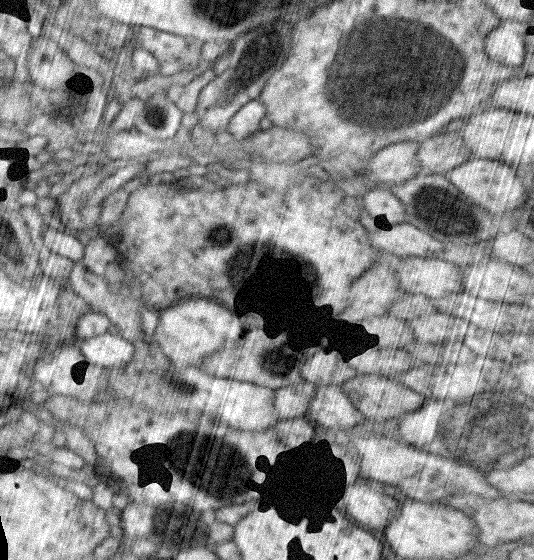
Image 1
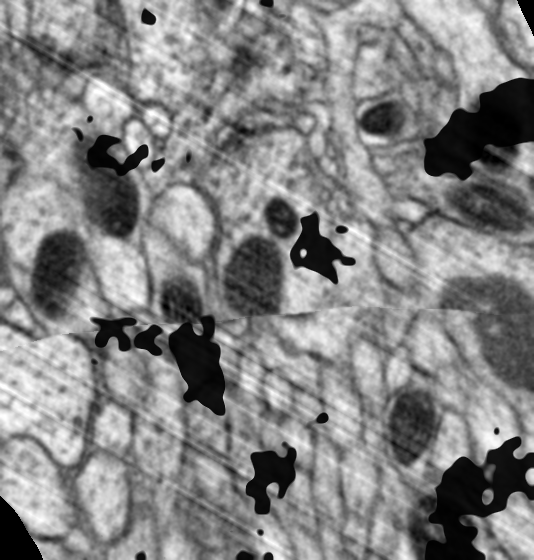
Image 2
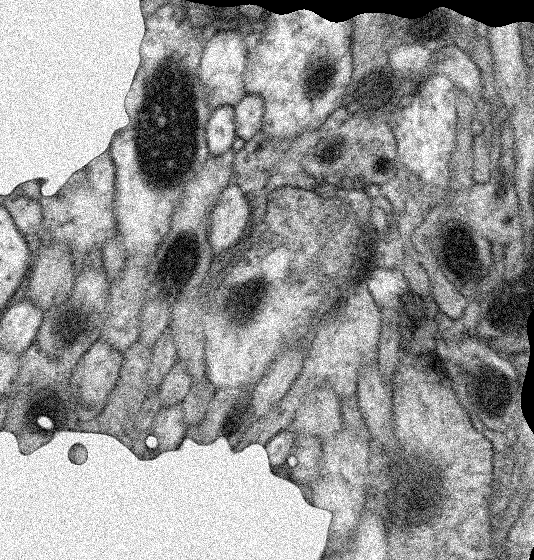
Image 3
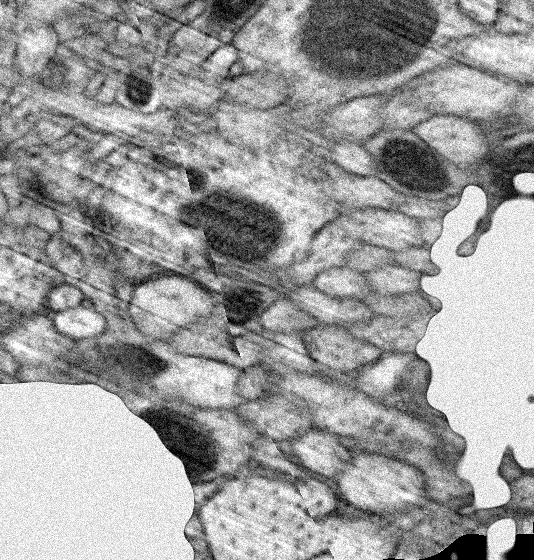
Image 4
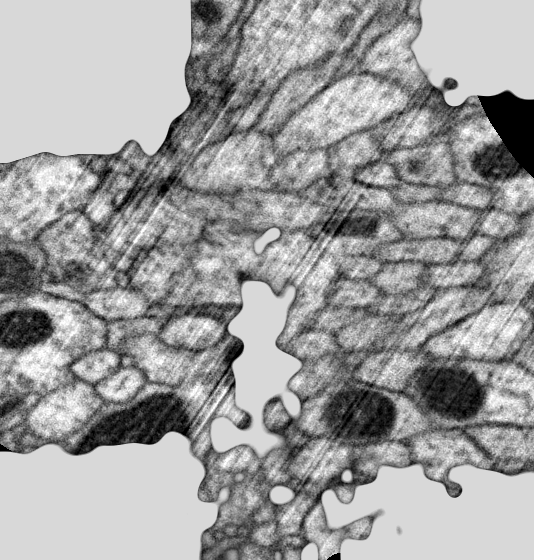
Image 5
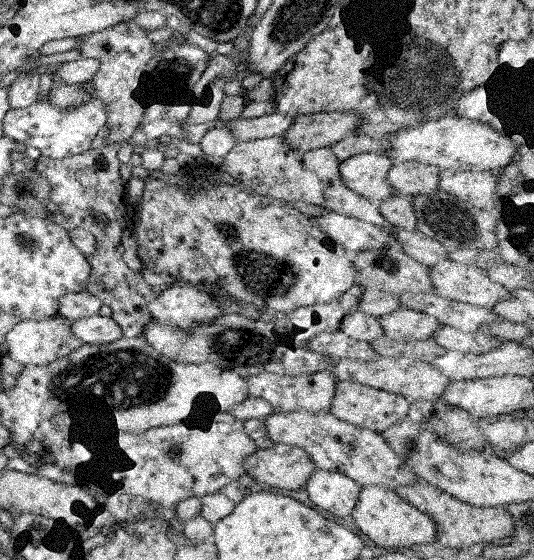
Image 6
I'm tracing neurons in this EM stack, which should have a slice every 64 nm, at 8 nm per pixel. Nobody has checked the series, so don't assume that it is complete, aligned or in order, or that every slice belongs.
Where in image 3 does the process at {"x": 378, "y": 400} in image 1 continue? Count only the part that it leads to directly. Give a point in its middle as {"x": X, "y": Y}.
{"x": 95, "y": 376}

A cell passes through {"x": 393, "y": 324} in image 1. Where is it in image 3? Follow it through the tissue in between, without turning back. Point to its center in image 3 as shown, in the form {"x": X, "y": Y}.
{"x": 177, "y": 383}

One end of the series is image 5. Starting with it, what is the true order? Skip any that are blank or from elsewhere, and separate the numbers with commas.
5, 3, 6, 2, 4, 1

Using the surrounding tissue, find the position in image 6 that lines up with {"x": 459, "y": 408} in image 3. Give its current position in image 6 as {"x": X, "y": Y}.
{"x": 323, "y": 42}

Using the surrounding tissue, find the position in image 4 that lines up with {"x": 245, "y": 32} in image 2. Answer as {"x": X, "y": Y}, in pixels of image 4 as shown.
{"x": 11, "y": 184}

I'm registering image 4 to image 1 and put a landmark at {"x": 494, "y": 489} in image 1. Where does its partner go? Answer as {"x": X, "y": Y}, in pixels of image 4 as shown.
{"x": 450, "y": 445}

